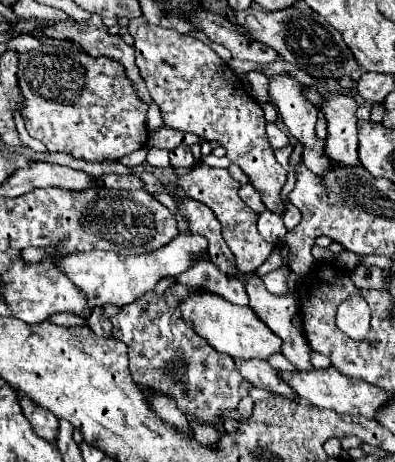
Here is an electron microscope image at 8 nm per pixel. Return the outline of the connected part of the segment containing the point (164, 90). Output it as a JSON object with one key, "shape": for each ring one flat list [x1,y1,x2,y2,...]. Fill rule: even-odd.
{"shape":[[142,17,132,19,128,27,134,37,136,65,148,85,152,99,162,109,168,127,188,131,200,139,216,139,262,193,264,205,276,213,284,213,280,189,286,183,286,171,274,157,274,149,264,131,266,119,262,107,248,95,240,77,202,41,176,33,160,25,150,25]]}

